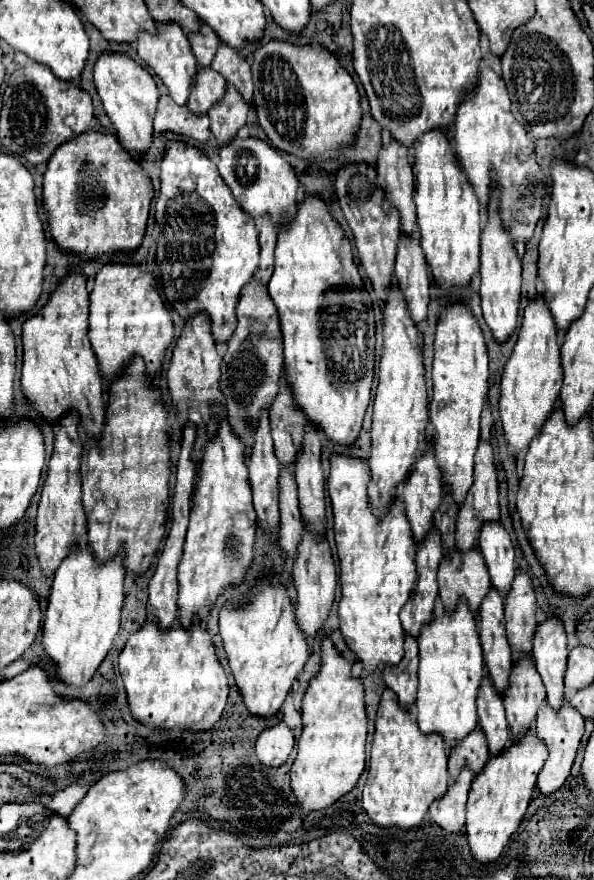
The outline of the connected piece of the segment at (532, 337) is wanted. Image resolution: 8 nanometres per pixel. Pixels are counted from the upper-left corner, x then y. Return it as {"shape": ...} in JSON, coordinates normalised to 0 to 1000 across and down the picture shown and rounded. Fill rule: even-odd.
{"shape":[[[911,334],[897,336],[880,355],[874,382],[864,395],[860,407],[854,409],[843,427],[843,452],[840,466],[847,477],[850,498],[857,502],[857,514],[870,520],[877,509],[884,509],[897,495],[904,495],[904,486],[934,464],[941,443],[948,432],[948,414],[944,414],[944,395],[938,370],[918,339]]]}

